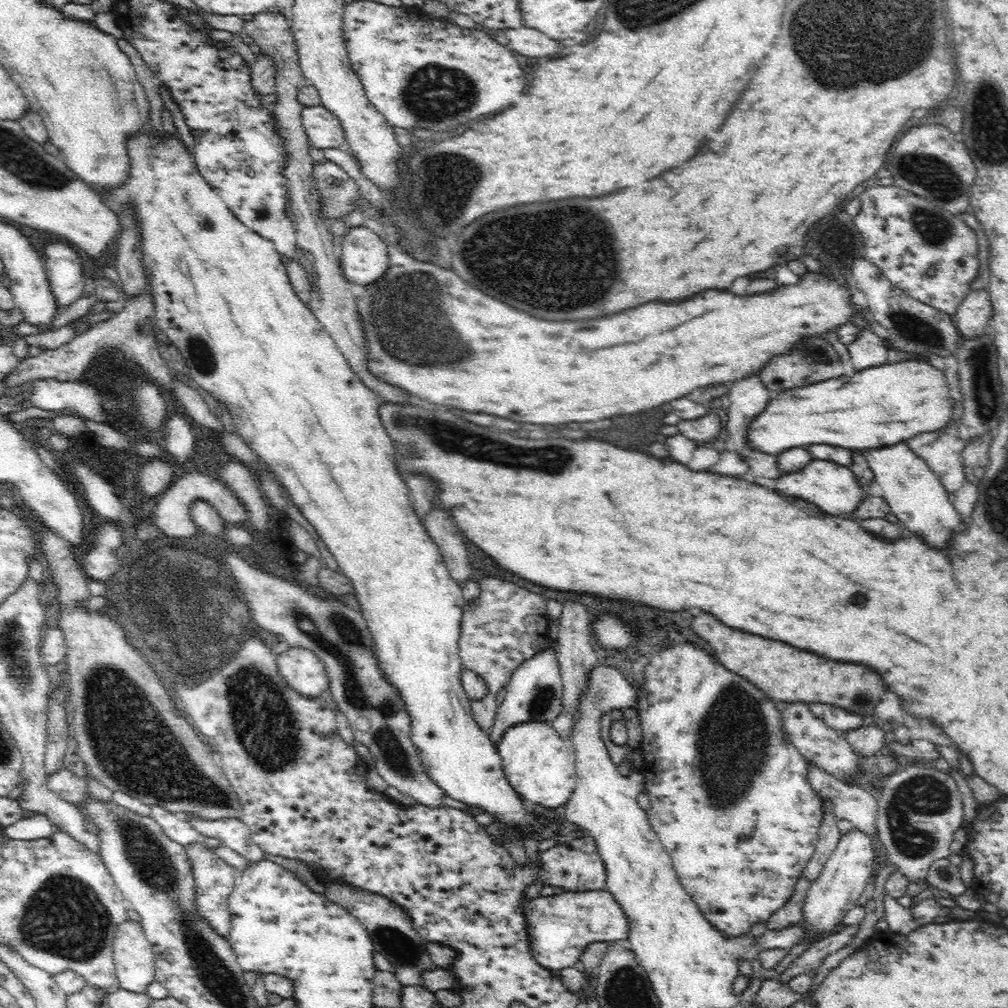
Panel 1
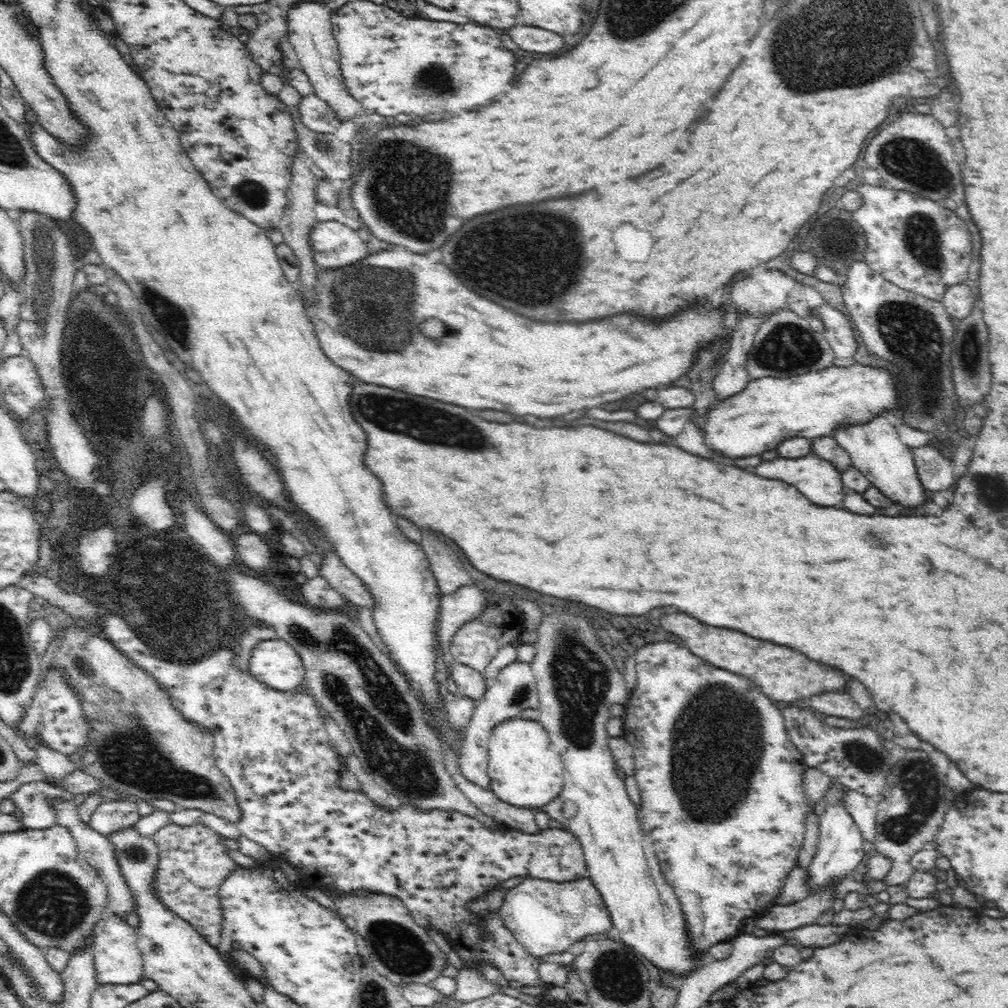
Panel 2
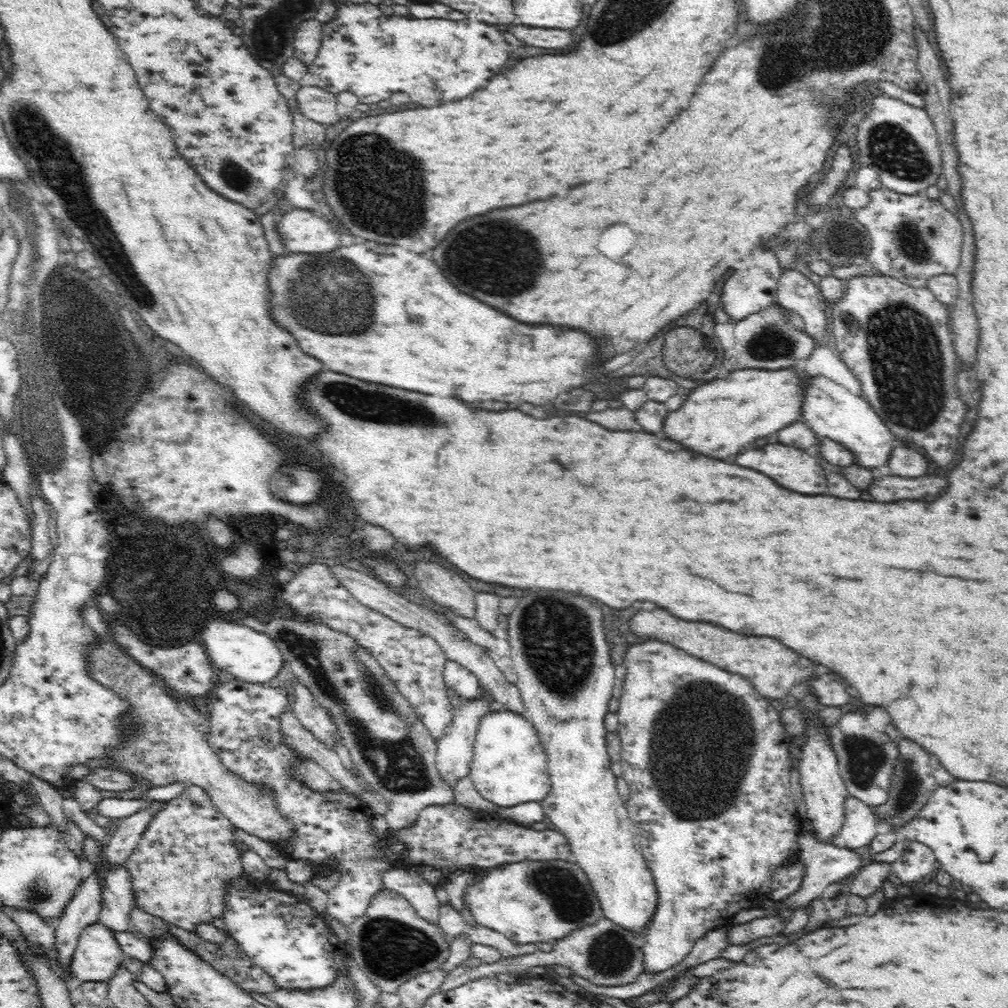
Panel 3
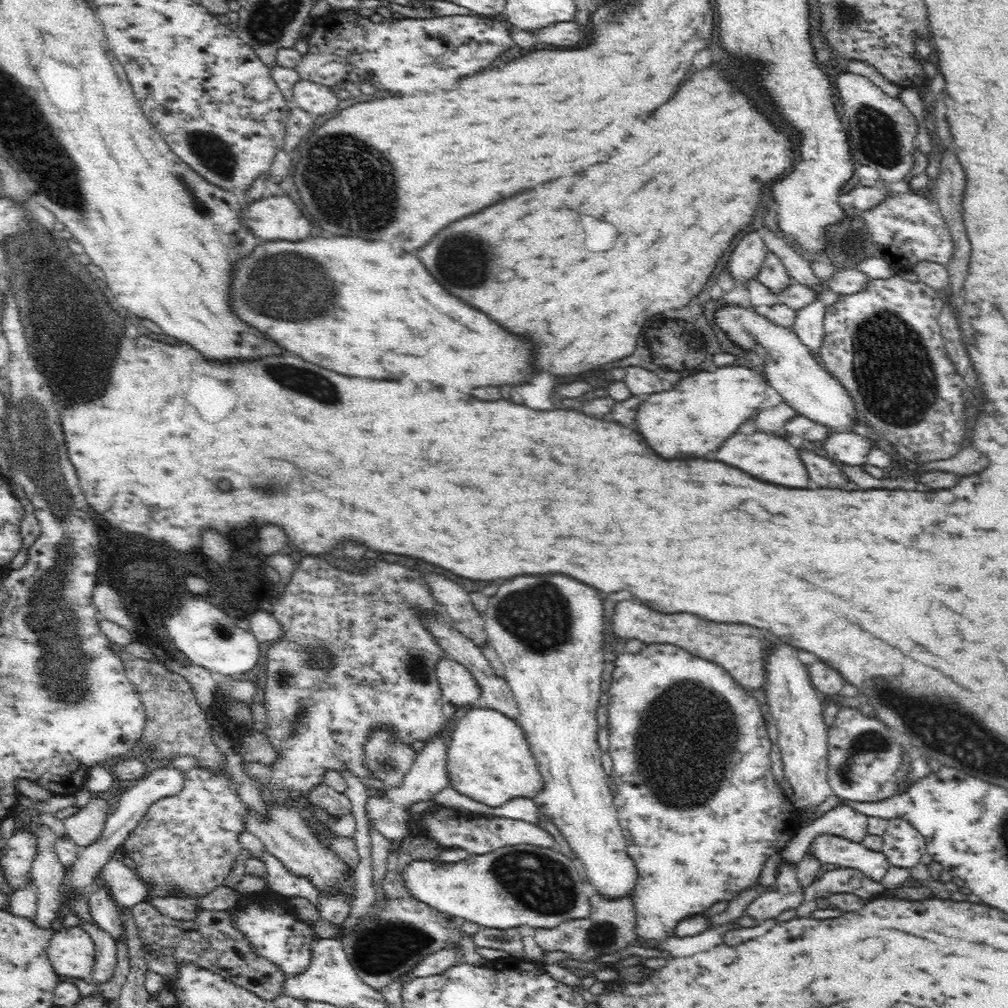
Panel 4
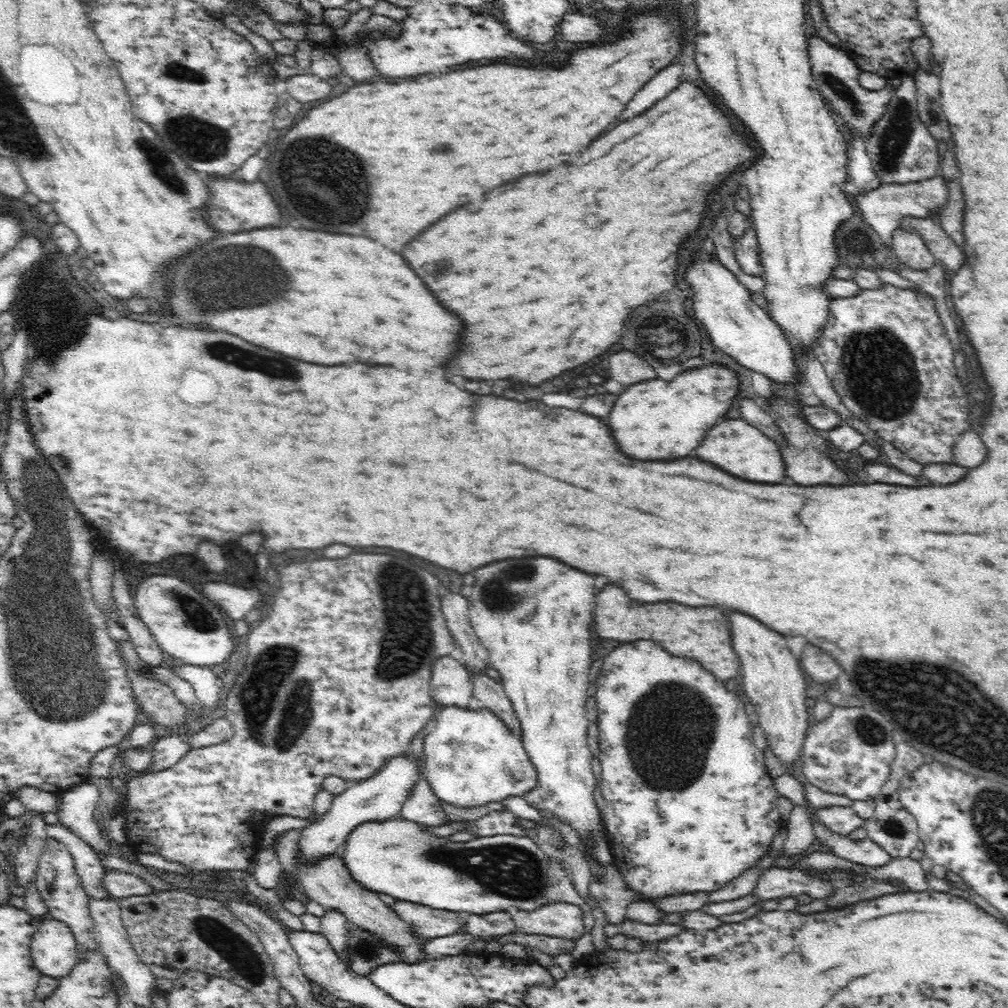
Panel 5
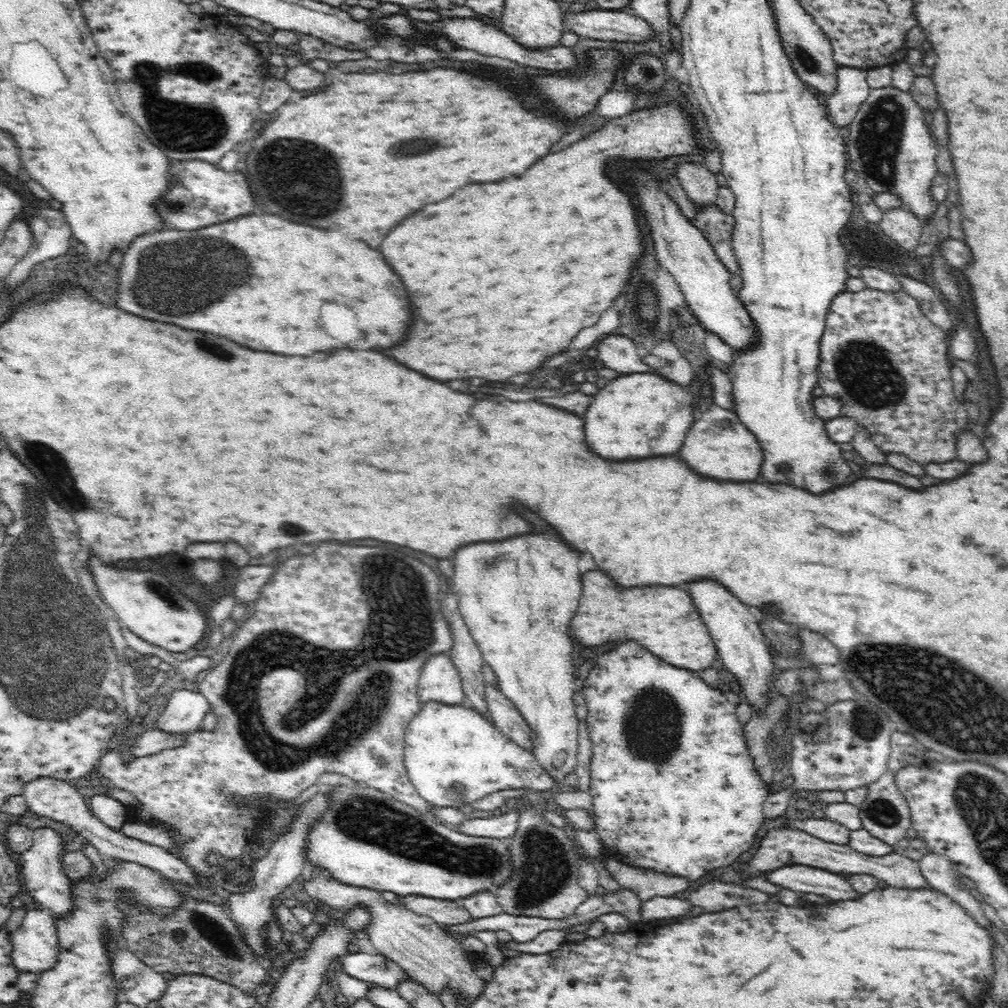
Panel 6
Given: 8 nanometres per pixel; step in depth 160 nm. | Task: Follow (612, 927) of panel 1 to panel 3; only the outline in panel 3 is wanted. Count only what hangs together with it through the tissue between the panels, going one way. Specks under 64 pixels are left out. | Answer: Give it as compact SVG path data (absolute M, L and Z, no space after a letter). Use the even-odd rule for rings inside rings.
M519 862L484 872L484 880L472 886L464 904L470 906L476 923L506 935L518 944L554 943L574 930L592 926L604 919L600 901L577 864Z

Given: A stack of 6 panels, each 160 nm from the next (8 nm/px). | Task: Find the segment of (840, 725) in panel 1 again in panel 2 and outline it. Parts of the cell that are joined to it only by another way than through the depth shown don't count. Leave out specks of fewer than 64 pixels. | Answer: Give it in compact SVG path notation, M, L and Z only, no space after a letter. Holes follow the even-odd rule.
M822 693L811 696L805 702L822 714L840 719L858 720L865 714L849 693Z

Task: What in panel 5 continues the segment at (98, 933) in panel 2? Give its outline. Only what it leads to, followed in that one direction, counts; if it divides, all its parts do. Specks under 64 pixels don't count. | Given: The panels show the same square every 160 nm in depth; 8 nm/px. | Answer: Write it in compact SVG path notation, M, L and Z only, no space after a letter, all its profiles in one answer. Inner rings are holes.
M57 919L43 922L31 936L29 946L33 966L47 977L62 977L82 960L75 950L76 937Z

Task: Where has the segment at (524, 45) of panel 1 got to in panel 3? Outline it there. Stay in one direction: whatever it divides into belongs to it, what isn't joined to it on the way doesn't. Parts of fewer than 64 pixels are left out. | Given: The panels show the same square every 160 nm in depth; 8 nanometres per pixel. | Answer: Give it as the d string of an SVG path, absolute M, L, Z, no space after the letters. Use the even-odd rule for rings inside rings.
M513 24L514 28L508 30L516 38L520 38L528 46L536 48L566 48L572 42L570 30L534 29L525 25Z

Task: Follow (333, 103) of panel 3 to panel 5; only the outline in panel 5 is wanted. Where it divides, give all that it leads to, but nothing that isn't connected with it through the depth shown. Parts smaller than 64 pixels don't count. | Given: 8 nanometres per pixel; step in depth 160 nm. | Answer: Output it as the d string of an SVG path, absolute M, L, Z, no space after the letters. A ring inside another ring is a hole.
M313 73L294 75L285 80L283 88L291 94L294 100L298 100L302 104L328 98L332 92L332 86L328 81Z

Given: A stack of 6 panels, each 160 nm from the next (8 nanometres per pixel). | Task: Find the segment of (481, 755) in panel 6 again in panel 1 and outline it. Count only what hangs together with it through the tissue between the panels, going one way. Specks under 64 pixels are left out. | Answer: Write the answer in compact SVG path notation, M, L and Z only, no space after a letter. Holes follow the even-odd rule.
M525 722L511 726L499 739L497 750L502 760L503 774L518 797L528 804L541 804L546 808L567 803L577 782L575 756L568 741L550 723Z

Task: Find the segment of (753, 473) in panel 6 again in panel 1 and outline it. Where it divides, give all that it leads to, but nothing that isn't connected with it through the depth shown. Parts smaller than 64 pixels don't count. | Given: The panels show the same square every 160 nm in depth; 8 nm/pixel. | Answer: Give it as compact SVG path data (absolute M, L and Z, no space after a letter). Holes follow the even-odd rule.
M813 459L802 470L779 474L776 479L777 488L790 497L804 499L805 502L814 504L823 512L839 517L854 513L869 496L849 467L830 461Z

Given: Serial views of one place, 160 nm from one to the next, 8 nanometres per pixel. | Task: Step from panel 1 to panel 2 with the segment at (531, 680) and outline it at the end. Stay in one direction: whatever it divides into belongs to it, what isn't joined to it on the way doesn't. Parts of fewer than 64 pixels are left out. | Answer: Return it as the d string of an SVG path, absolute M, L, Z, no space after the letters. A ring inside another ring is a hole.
M515 661L513 664L506 666L504 670L500 670L496 680L487 681L487 691L482 699L476 702L475 711L471 721L463 729L463 743L459 750L458 764L464 776L484 788L491 790L491 780L488 776L488 758L489 758L489 738L492 730L498 726L498 723L508 719L516 719L521 717L524 710L538 708L538 692L530 682L530 670L528 670L526 662Z

